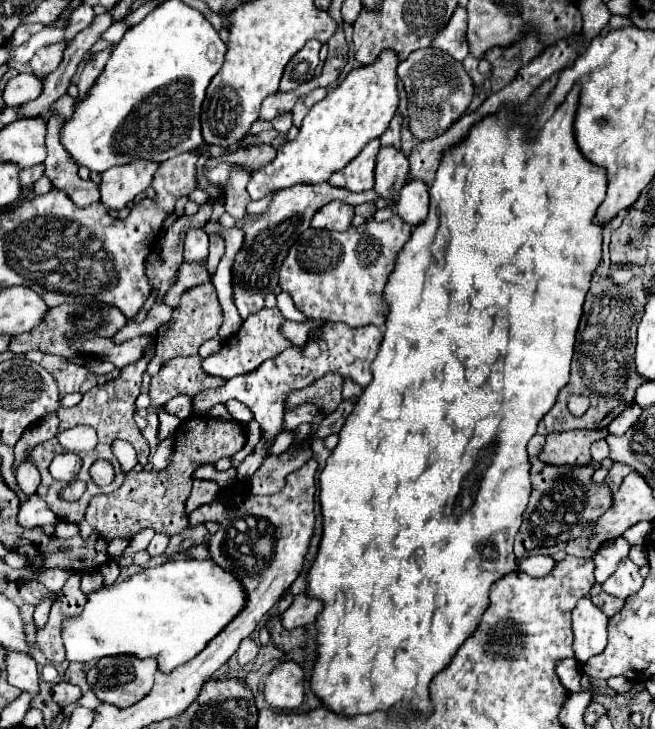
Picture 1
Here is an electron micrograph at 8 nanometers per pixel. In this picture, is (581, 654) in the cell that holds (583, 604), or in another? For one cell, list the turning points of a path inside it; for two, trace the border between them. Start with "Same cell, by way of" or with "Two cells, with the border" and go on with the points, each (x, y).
Same cell, by way of (588, 629)

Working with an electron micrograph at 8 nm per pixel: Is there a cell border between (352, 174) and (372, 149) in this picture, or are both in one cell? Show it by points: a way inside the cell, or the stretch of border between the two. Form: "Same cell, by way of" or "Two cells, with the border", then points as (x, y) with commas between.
Same cell, by way of (358, 161)

